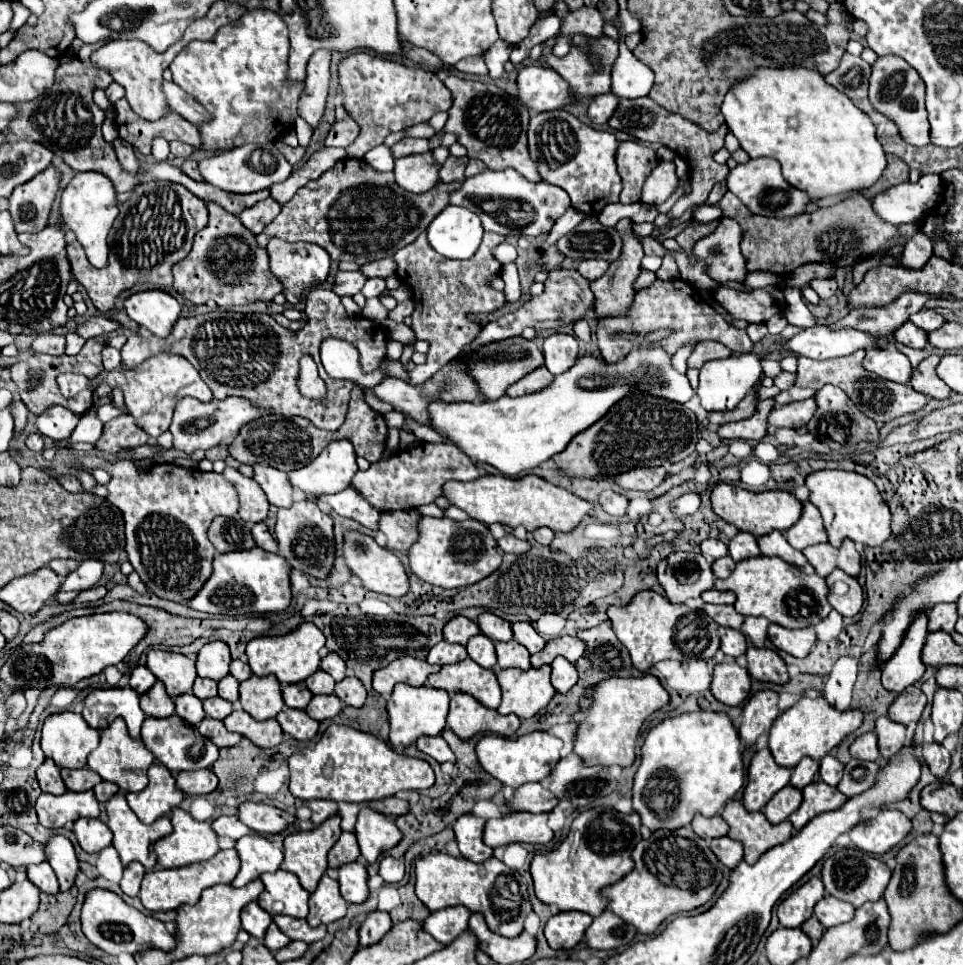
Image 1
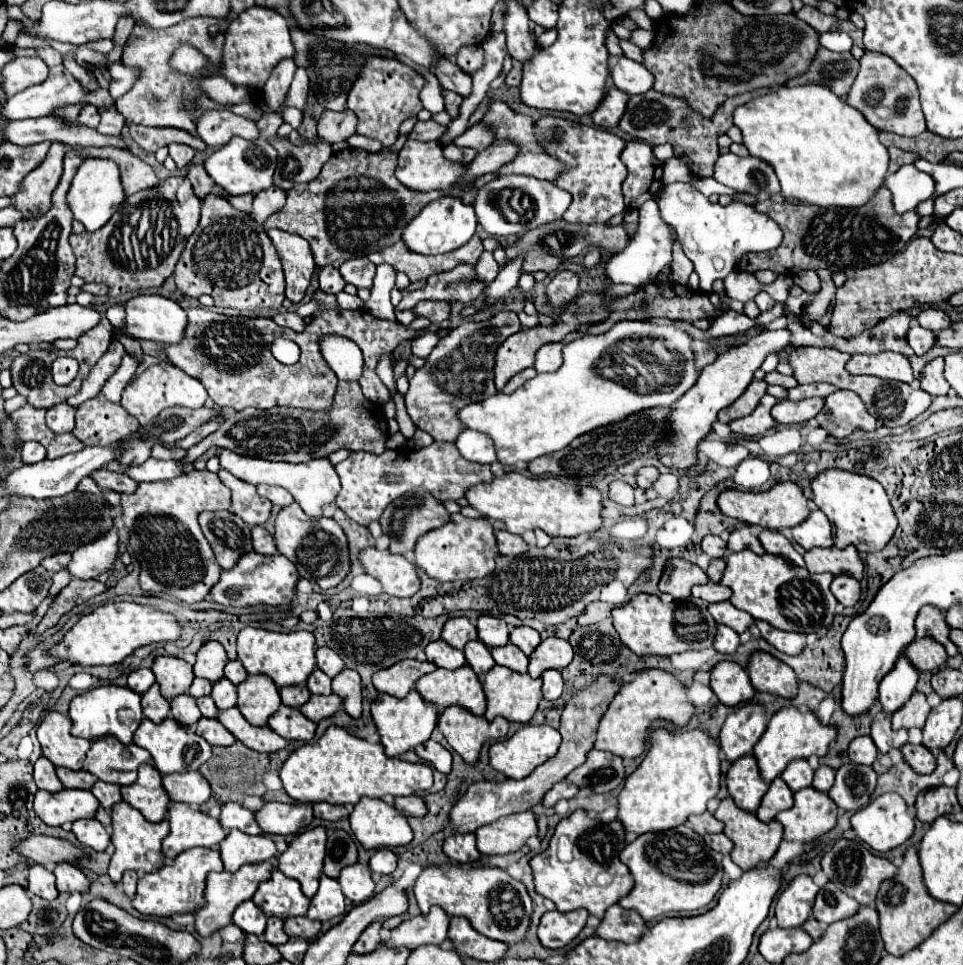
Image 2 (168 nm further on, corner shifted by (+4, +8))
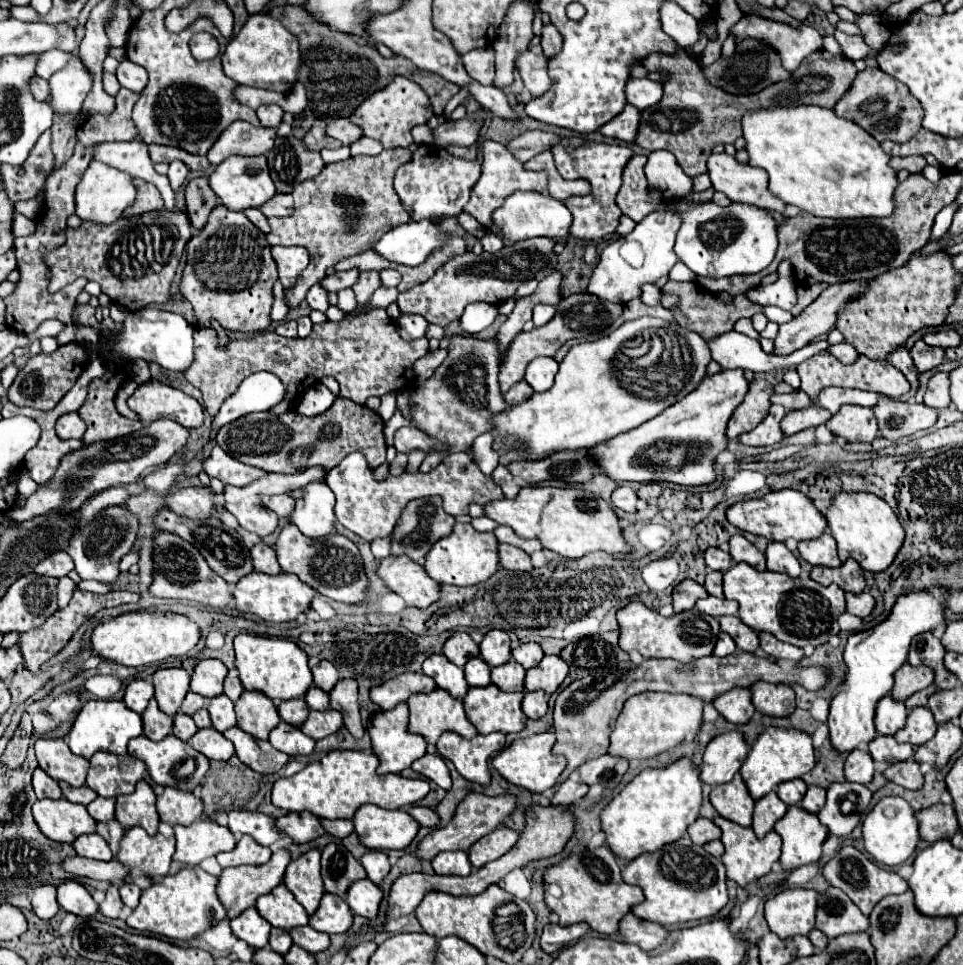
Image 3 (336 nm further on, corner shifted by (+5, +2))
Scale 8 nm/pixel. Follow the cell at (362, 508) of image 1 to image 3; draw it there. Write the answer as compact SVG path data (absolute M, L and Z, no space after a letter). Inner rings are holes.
M377 538L371 542L371 550L375 554L375 558L387 558L389 556L389 538Z

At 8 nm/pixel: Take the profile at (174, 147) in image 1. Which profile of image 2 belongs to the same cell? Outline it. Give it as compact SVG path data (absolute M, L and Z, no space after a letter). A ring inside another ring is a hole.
M170 144L168 150L170 150L170 158L176 162L176 168L186 168L196 154L192 148L186 148L184 144Z

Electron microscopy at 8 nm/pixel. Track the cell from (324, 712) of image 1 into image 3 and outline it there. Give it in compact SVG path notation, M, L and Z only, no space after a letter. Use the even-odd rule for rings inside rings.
M329 708L329 710L311 710L309 712L309 718L301 724L301 730L315 738L315 740L321 740L333 732L337 732L339 728L343 726L343 716L341 712Z

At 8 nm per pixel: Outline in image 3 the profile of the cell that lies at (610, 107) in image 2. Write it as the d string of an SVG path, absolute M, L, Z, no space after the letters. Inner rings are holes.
M627 104L623 108L623 112L617 114L617 118L609 120L605 126L601 126L599 132L609 138L633 142L635 134L637 134L637 124L639 124L639 110L631 104Z

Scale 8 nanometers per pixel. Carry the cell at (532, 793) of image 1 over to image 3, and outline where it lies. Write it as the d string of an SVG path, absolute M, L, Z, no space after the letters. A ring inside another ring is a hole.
M565 780L563 784L559 784L555 796L551 798L553 806L569 806L575 804L579 798L583 798L587 794L587 786L581 782L573 782L573 780Z

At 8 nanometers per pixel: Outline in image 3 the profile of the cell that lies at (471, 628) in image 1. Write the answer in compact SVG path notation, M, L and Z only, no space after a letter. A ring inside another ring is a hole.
M453 632L443 646L443 654L457 666L465 666L465 662L473 656L479 656L477 642L467 632Z

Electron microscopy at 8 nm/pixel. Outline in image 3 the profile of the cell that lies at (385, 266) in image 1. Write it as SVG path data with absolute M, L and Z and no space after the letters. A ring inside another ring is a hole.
M347 270L347 272L333 272L331 276L325 276L321 280L321 284L329 290L329 292L339 292L345 288L351 288L353 282L357 282L359 278L359 270Z

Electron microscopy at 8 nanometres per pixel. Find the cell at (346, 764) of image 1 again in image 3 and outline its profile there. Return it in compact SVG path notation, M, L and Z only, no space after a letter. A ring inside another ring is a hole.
M331 750L331 752L323 754L321 760L307 764L301 772L297 772L289 778L279 778L273 784L273 804L279 808L285 808L289 812L309 810L319 818L333 820L333 818L353 818L355 810L361 804L375 804L375 806L381 806L387 810L397 810L403 806L411 806L429 794L429 782L423 778L403 778L399 774L379 776L375 770L377 770L377 756L375 754L365 754L361 750Z

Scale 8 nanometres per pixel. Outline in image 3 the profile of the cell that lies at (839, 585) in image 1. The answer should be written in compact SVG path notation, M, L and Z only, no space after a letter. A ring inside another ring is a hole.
M861 592L861 594L845 594L845 602L847 602L847 612L853 614L853 616L859 616L859 618L865 618L871 614L873 606L875 606L875 600L871 594L867 592Z

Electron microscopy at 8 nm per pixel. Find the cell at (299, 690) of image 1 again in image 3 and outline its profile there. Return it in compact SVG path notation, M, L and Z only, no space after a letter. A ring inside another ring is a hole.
M297 698L297 700L289 700L289 702L281 702L277 706L279 710L279 716L283 722L289 722L293 726L301 726L309 714L309 706L305 704L303 698Z

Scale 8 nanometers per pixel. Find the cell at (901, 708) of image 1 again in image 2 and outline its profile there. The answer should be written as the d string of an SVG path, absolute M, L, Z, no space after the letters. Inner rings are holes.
M916 692L904 704L902 710L894 712L894 716L892 716L892 728L894 730L900 730L900 728L906 728L906 730L910 730L910 728L924 728L928 712L930 712L930 704L926 700L926 694Z

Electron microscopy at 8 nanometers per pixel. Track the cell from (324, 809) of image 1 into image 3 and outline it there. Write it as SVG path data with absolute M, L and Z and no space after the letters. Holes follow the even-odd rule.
M323 818L321 824L335 838L345 838L345 836L349 836L353 832L353 822L351 820L325 820Z

